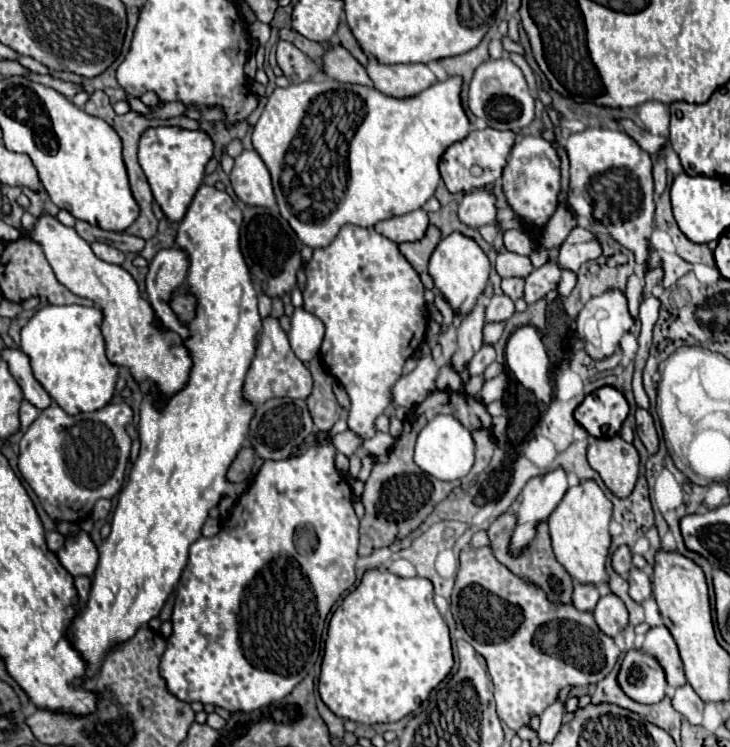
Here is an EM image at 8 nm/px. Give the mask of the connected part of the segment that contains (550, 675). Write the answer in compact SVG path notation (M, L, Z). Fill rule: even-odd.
M489 546L465 548L461 552L461 568L451 594L451 614L459 628L459 636L485 658L495 684L497 714L513 730L527 726L533 714L541 714L549 704L553 704L561 688L599 684L619 660L617 644L599 630L593 614L579 612L575 606L549 602L541 588L527 584L509 568L499 564Z

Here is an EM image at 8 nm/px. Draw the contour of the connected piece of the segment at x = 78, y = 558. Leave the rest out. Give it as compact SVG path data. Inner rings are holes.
M79 532L75 538L67 540L65 546L57 550L57 558L71 576L91 576L99 560L97 548L85 532Z

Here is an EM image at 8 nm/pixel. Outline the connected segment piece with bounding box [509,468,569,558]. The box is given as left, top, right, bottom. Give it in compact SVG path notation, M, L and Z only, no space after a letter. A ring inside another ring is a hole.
M559 468L559 470L551 470L547 472L545 476L537 476L533 480L529 480L517 500L517 508L515 508L515 518L517 518L517 524L513 528L513 534L511 534L511 540L509 540L509 552L517 558L523 554L523 550L535 540L537 536L537 526L541 522L547 522L547 518L551 516L551 512L557 508L557 504L563 500L565 492L569 490L567 486L567 474Z

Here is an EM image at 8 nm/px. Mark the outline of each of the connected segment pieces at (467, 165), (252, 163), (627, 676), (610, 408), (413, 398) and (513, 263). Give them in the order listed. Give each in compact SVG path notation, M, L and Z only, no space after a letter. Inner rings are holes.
M495 128L471 130L465 140L449 146L441 158L439 170L441 170L441 178L447 186L447 190L451 194L459 194L459 192L471 192L471 190L485 188L485 186L493 184L497 178L501 178L501 170L505 166L505 160L509 156L513 144L515 144L515 134L509 130L505 130L505 132L495 130ZM475 166L481 170L481 174L471 172Z
M243 150L229 174L235 196L247 206L275 206L271 176L255 150Z
M629 650L625 654L617 680L623 692L635 702L655 704L665 698L665 670L643 650Z
M611 386L591 392L575 410L575 420L595 438L617 436L623 420L629 414L625 396Z
M423 356L417 362L417 368L401 376L393 388L391 388L391 404L393 408L415 408L423 402L431 392L435 392L435 378L439 374L439 368L435 366L431 356Z
M501 250L495 262L495 270L501 278L527 278L533 272L533 264L527 256Z

